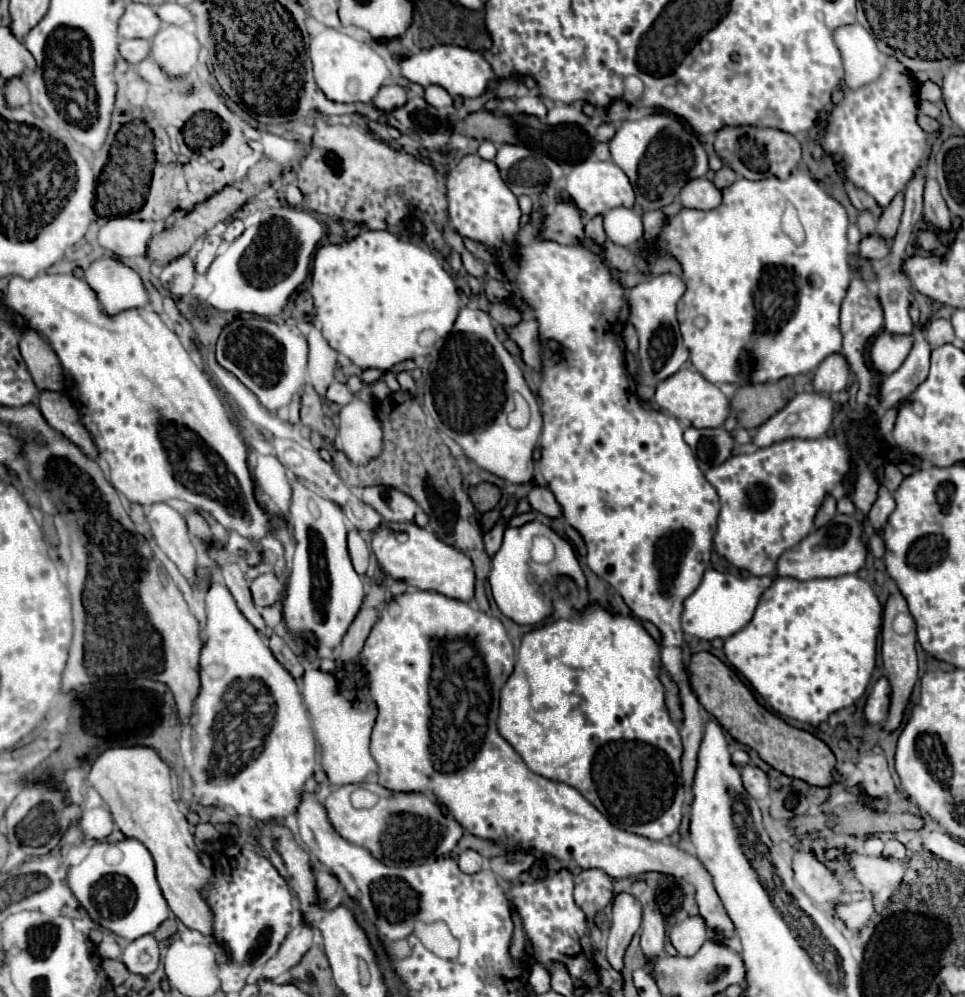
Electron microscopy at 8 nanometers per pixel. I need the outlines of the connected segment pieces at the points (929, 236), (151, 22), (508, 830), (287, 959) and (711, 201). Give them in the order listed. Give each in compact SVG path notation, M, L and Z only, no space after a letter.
M919 231L919 237L917 237L917 245L927 249L927 251L933 251L937 247L937 237L935 233L931 231Z
M129 3L125 15L119 21L119 35L133 39L153 39L161 27L161 19L151 5Z
M405 591L401 595L395 595L387 605L385 611L379 613L377 623L373 625L359 657L353 661L355 669L363 669L363 679L367 683L367 697L369 701L373 701L377 705L377 719L375 719L375 727L373 727L373 735L371 735L371 755L377 761L377 781L379 785L383 785L389 791L405 791L405 793L421 793L421 791L433 791L437 795L437 799L451 811L451 815L475 837L481 839L491 839L497 841L501 845L505 845L507 849L531 849L543 855L551 855L555 859L559 859L561 863L571 863L575 857L575 863L581 869L603 869L611 879L623 879L623 877L639 877L643 873L661 873L661 875L673 875L675 879L687 881L695 887L695 899L697 899L697 907L699 907L699 915L703 917L707 929L721 933L723 937L733 937L735 935L735 925L729 919L729 915L725 913L725 907L713 887L713 877L709 875L709 871L705 869L705 865L687 849L679 847L679 845L671 845L671 843L663 843L663 841L651 841L647 837L617 829L609 823L609 819L605 815L601 815L577 789L573 789L571 785L565 783L555 783L549 781L541 775L535 775L533 771L527 769L527 765L523 763L523 759L513 751L513 747L499 735L497 731L497 715L499 715L499 689L503 687L503 683L507 681L507 677L511 675L515 665L515 649L513 643L503 627L503 623L497 617L491 617L479 609L471 609L467 603L445 597L441 593L431 593L431 591Z
M299 923L289 935L287 939L283 941L279 953L269 959L265 963L265 969L261 973L261 977L265 979L275 979L279 977L281 973L293 969L295 965L299 965L299 961L303 959L303 955L309 951L311 947L311 941L313 941L313 929L305 923Z
M705 177L689 181L681 193L679 193L683 207L687 209L699 209L699 211L709 211L721 205L721 191Z

